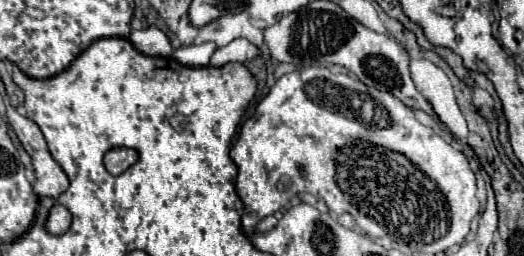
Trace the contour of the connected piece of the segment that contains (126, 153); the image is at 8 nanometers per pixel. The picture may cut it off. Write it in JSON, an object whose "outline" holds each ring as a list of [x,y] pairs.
{"outline":[[[113,148],[105,154],[105,166],[109,170],[109,174],[119,176],[123,174],[131,164],[135,164],[139,158],[139,154],[133,148]]]}

